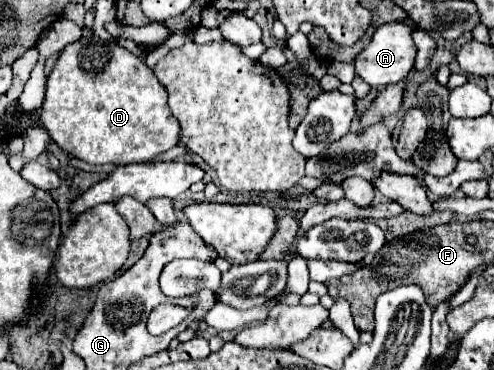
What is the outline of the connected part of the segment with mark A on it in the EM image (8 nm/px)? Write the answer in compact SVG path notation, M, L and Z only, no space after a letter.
M387 23L387 25L377 27L371 43L357 55L353 63L355 73L371 87L383 87L383 85L403 81L413 69L415 53L417 53L415 43L411 41L411 33L413 33L413 27L407 23Z

